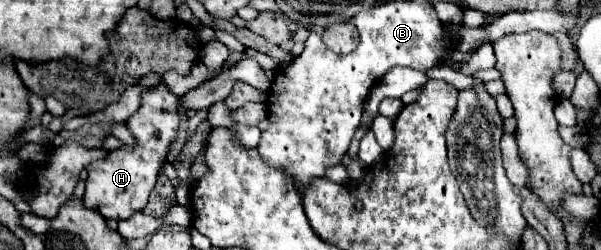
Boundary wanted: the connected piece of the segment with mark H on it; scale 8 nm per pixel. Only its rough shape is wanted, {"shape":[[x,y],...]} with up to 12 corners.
{"shape":[[142,96],[138,140],[86,166],[82,204],[104,218],[142,212],[178,132],[178,96]]}

